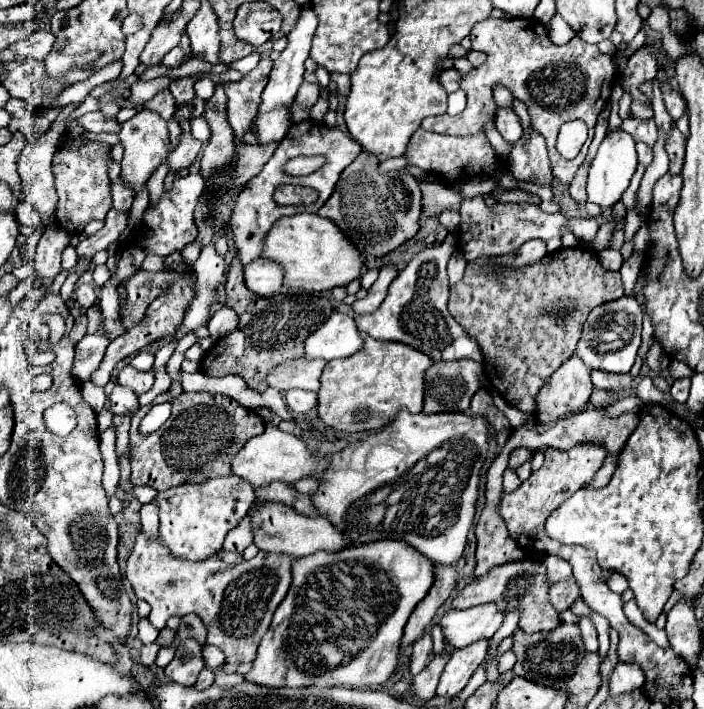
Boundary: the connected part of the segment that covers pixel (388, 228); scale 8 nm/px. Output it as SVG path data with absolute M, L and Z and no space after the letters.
M362 151L342 173L336 191L324 203L322 215L332 219L344 235L360 249L364 261L380 259L418 233L420 187L410 173L380 173L376 157Z

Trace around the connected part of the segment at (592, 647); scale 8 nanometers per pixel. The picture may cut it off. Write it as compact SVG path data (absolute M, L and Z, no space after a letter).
M580 617L580 629L582 629L582 639L584 639L584 647L590 651L590 653L596 653L598 651L598 633L592 625L592 621L588 617Z

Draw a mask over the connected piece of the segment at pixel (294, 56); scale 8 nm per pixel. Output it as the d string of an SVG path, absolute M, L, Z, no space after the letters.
M304 7L302 13L300 13L300 19L296 23L296 27L288 33L288 47L280 53L280 57L274 61L274 69L270 73L270 79L268 79L268 85L262 93L262 103L260 103L260 109L258 109L258 115L260 113L268 113L272 109L278 109L278 107L292 107L294 99L296 99L296 93L298 93L298 87L302 83L302 75L304 75L304 61L306 57L310 55L310 47L312 47L312 37L316 33L316 27L318 27L318 19L316 19L316 13L312 11L312 7Z

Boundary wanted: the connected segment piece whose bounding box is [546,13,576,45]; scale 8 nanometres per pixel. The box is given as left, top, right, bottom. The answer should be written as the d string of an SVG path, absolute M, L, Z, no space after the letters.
M554 13L554 17L548 21L548 33L550 33L550 39L556 43L556 45L564 45L568 43L576 33L570 29L570 25L558 15Z

